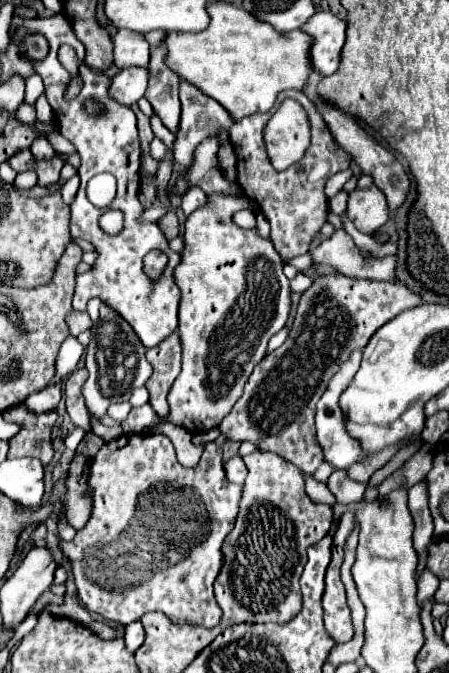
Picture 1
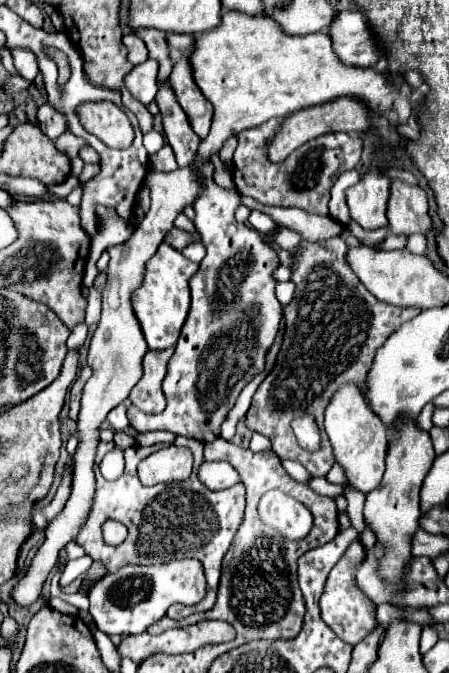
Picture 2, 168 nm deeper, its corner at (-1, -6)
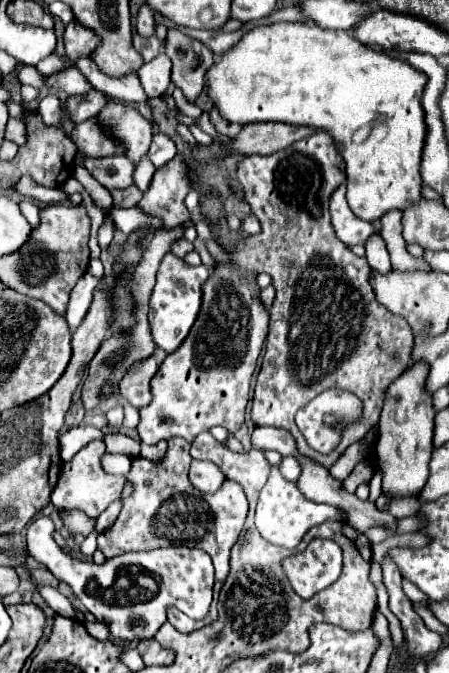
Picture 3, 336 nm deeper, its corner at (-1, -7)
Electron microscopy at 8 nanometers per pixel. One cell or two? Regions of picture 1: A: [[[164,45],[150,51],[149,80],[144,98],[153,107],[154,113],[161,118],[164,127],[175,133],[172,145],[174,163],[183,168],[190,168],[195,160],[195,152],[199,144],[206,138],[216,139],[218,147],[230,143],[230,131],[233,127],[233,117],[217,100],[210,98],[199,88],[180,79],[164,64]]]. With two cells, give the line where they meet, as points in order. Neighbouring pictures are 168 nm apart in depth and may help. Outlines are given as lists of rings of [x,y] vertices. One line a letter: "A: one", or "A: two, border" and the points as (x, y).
A: two, border (180, 79), (178, 97), (181, 109), (175, 133)

